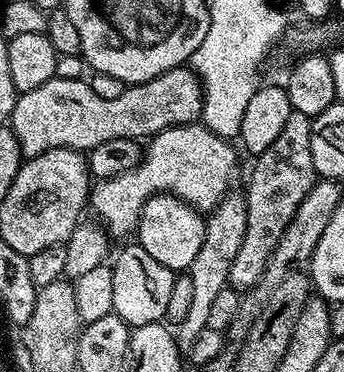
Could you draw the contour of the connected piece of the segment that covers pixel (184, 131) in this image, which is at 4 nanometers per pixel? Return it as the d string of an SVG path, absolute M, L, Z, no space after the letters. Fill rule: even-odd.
M192 124L174 126L154 134L146 143L143 159L129 172L121 176L96 181L89 195L89 210L105 227L112 239L134 235L139 229L139 217L147 201L154 194L166 192L175 194L200 212L209 212L232 189L235 169L239 158L230 141L217 136L207 126Z

